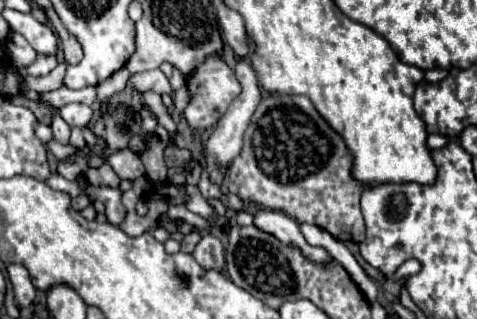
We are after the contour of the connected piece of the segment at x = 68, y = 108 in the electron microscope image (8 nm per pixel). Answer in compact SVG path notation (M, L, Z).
M66 104L66 106L62 106L62 108L58 110L58 114L66 120L66 124L68 124L70 128L74 128L74 126L84 128L84 126L88 126L88 122L90 122L92 116L94 116L92 108L86 106L86 104Z

